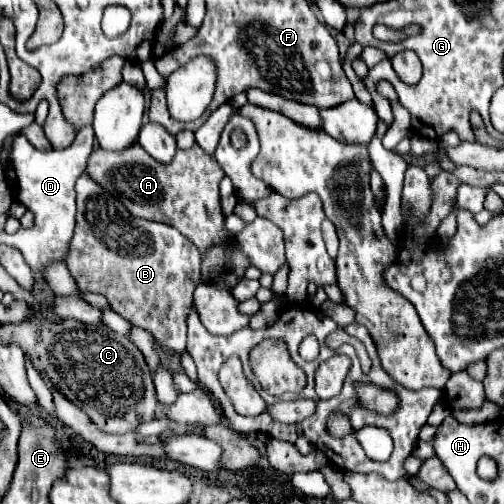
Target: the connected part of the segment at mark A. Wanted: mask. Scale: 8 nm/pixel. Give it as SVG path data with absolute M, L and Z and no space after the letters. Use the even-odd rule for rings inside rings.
M138 143L132 145L132 149L124 149L124 153L104 153L104 149L94 149L86 173L108 189L108 193L112 193L134 217L176 227L200 249L200 253L214 245L228 247L232 243L232 237L224 231L218 193L224 171L198 145L188 151L178 151L172 165L152 161Z

